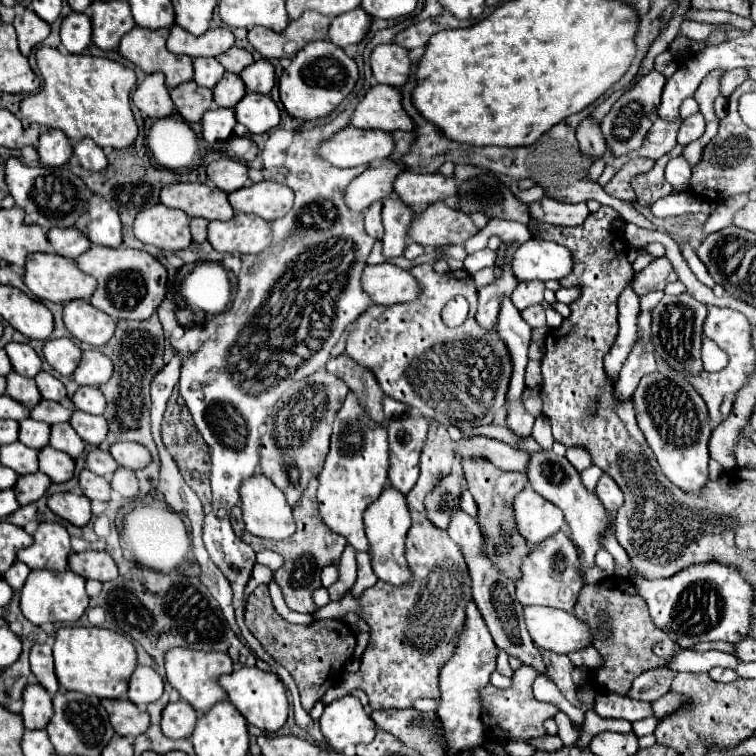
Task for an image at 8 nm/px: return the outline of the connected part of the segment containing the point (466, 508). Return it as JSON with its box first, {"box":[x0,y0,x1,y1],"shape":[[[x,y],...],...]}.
{"box":[459,489,478,518],"shape":[[[465,489],[462,492],[462,495],[459,499],[459,503],[460,503],[461,509],[464,512],[468,513],[470,516],[474,518],[477,517],[477,514],[478,514],[477,504],[468,489]]]}

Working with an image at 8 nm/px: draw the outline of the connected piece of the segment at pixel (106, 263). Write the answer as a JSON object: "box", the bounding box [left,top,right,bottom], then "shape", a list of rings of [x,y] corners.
{"box":[76,245,168,319],"shape":[[[94,245],[86,255],[80,255],[76,265],[98,279],[98,289],[90,297],[90,303],[108,313],[114,319],[148,319],[168,293],[168,271],[166,267],[146,251],[128,247],[98,247]]]}

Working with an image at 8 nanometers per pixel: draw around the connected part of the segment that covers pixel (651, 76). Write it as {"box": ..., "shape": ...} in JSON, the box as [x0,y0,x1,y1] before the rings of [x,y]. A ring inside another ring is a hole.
{"box":[600,71,666,157],"shape":[[[650,71],[646,77],[642,77],[642,81],[628,93],[624,93],[610,109],[610,113],[604,117],[604,121],[600,123],[600,129],[604,133],[606,145],[610,147],[614,157],[622,157],[628,155],[634,149],[640,149],[646,133],[650,131],[654,119],[658,117],[658,105],[662,99],[662,89],[666,85],[666,77],[660,71]]]}

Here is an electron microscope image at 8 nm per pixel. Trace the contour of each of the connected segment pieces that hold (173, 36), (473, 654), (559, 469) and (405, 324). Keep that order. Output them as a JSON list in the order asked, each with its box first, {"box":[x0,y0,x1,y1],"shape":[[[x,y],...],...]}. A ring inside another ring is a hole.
[{"box":[168,25,234,59],"shape":[[[174,25],[170,29],[168,37],[168,49],[176,55],[188,55],[192,59],[196,57],[216,57],[224,51],[228,51],[234,45],[234,35],[228,27],[214,27],[208,29],[204,35],[196,37],[188,33],[186,29]]]},{"box":[436,603,498,753],"shape":[[[470,603],[470,607],[466,609],[466,615],[468,617],[466,617],[464,631],[460,634],[456,653],[440,671],[442,703],[436,709],[436,713],[442,721],[450,753],[458,753],[464,747],[478,747],[484,743],[484,725],[480,721],[480,713],[482,713],[480,691],[490,683],[490,675],[496,671],[496,657],[498,657],[498,647],[494,645],[492,635],[474,603]]]},{"box":[526,451,608,567],"shape":[[[552,451],[534,453],[526,475],[534,491],[538,491],[542,497],[550,499],[554,505],[558,505],[564,511],[564,519],[572,533],[570,537],[582,551],[582,563],[586,567],[594,567],[594,555],[598,553],[598,549],[602,549],[602,537],[608,529],[608,511],[604,509],[598,495],[594,491],[586,491],[580,473],[574,471],[570,461],[566,457],[554,455]]]},{"box":[346,263,512,431],"shape":[[[430,263],[410,269],[410,273],[422,285],[422,297],[418,301],[382,307],[380,317],[378,317],[378,305],[372,305],[356,319],[352,333],[348,335],[346,353],[352,355],[352,359],[356,359],[360,365],[374,371],[384,395],[410,405],[420,415],[434,419],[446,427],[454,425],[460,431],[470,431],[470,427],[478,427],[478,425],[490,425],[494,421],[494,415],[506,405],[506,393],[512,375],[512,357],[506,343],[500,341],[498,331],[486,331],[476,321],[478,289],[474,285],[472,275],[464,269],[438,275]],[[454,295],[462,295],[468,299],[470,313],[464,325],[450,329],[442,323],[440,311]]]}]

